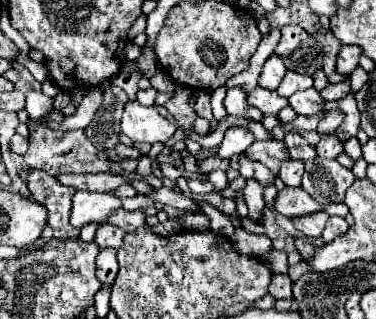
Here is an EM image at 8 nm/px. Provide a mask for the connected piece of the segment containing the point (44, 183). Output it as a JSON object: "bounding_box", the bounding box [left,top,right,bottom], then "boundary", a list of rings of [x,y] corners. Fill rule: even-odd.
{"bounding_box":[28,169,80,239],"boundary":[[[30,169],[28,189],[34,201],[42,203],[48,209],[48,225],[54,231],[54,239],[76,239],[80,231],[68,221],[72,195],[76,193],[76,189],[62,185],[56,177],[46,175],[40,169]]]}

